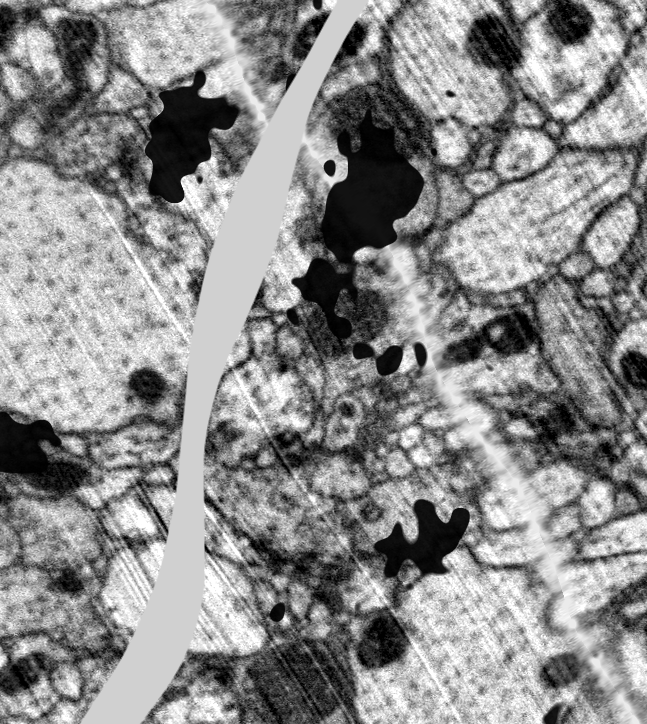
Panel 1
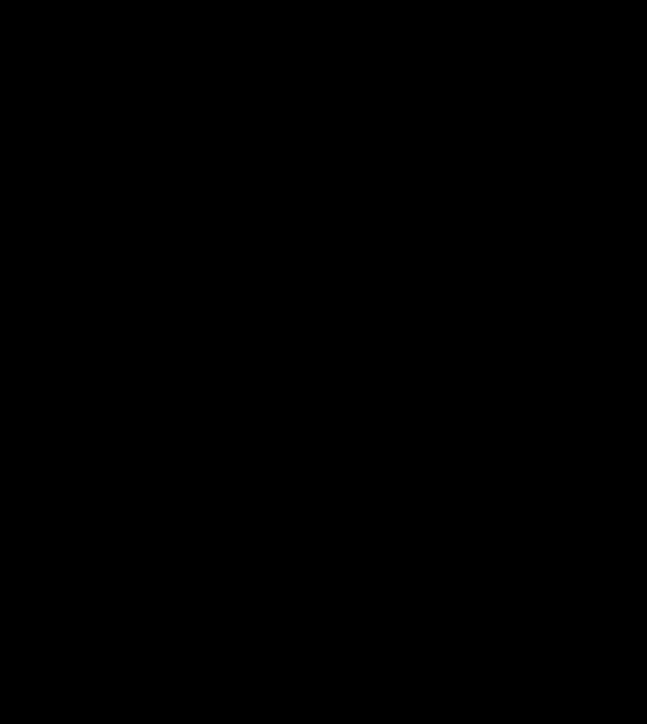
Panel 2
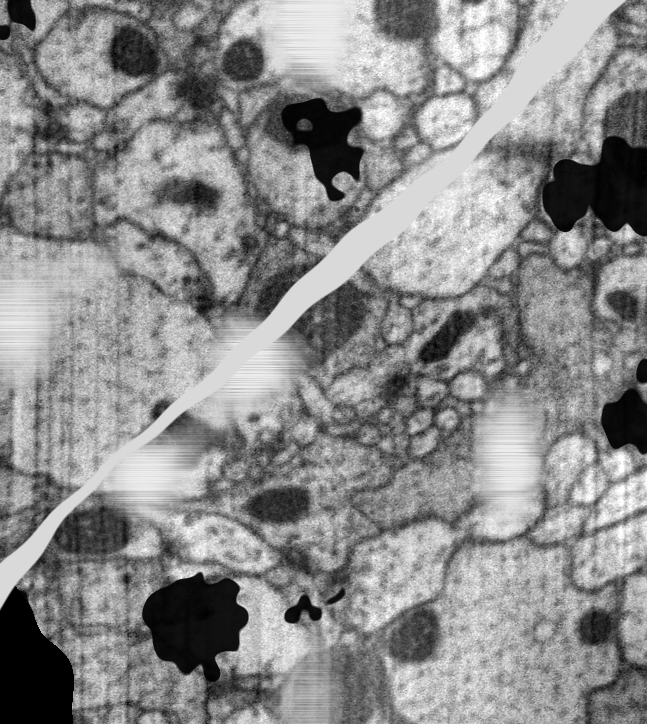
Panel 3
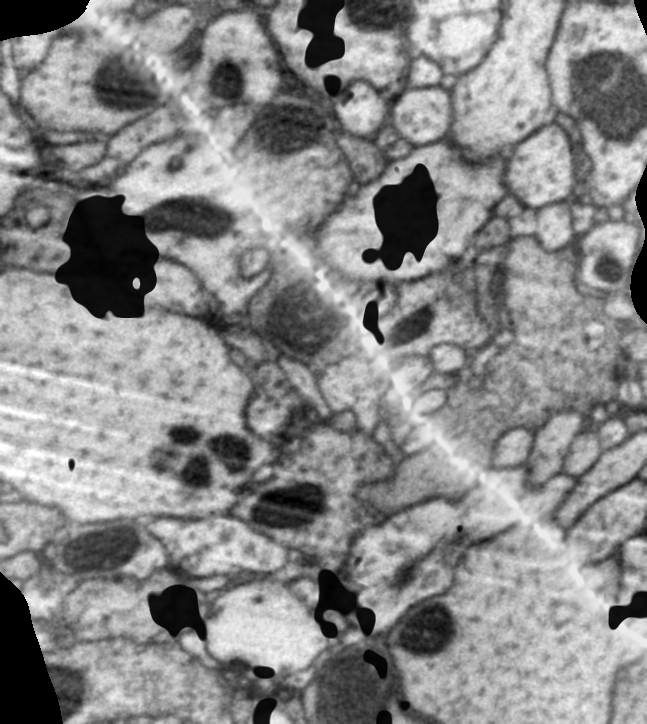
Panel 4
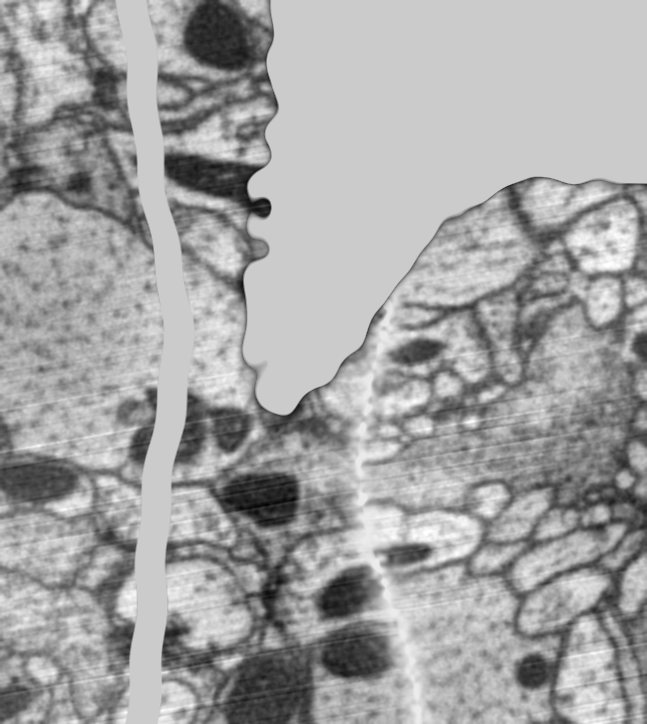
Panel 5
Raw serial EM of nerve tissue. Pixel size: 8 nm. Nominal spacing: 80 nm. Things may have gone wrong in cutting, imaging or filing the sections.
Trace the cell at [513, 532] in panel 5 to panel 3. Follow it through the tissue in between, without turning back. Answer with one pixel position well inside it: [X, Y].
[568, 457]

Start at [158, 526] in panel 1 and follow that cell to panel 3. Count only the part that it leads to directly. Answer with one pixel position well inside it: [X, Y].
[175, 570]

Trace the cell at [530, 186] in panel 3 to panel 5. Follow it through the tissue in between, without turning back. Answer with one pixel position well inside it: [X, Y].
[447, 253]

